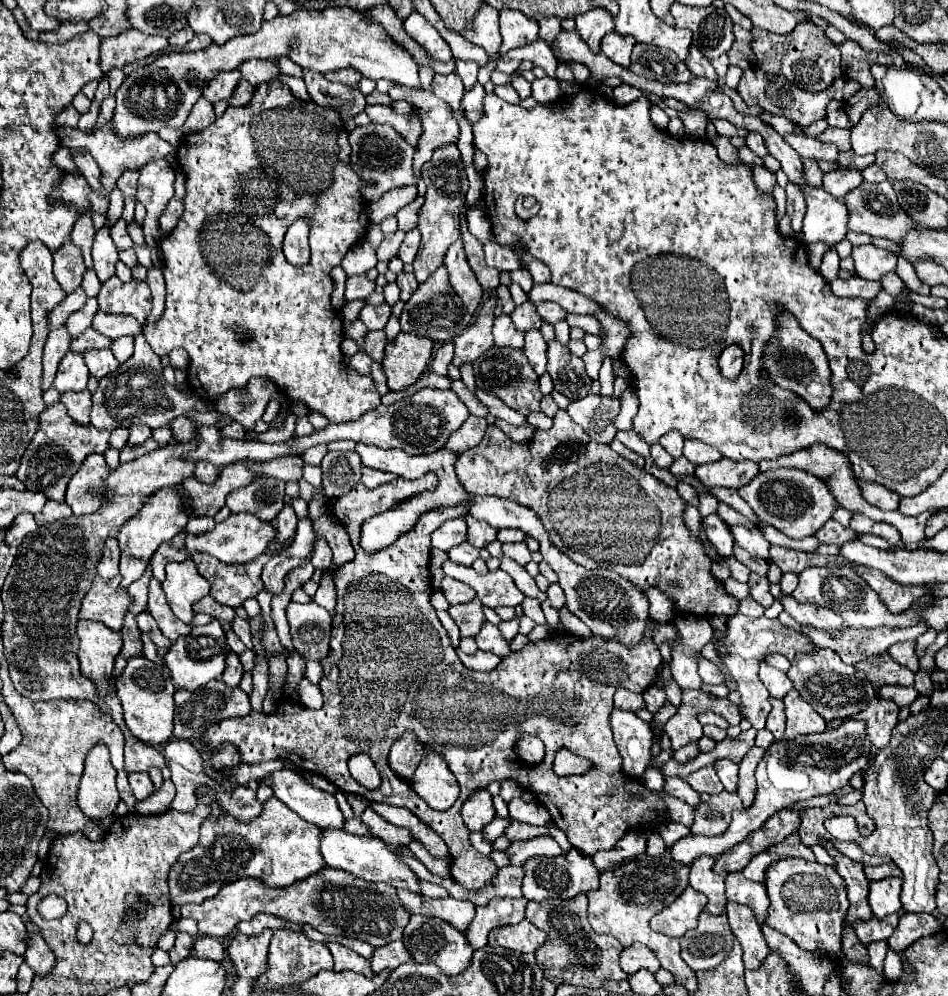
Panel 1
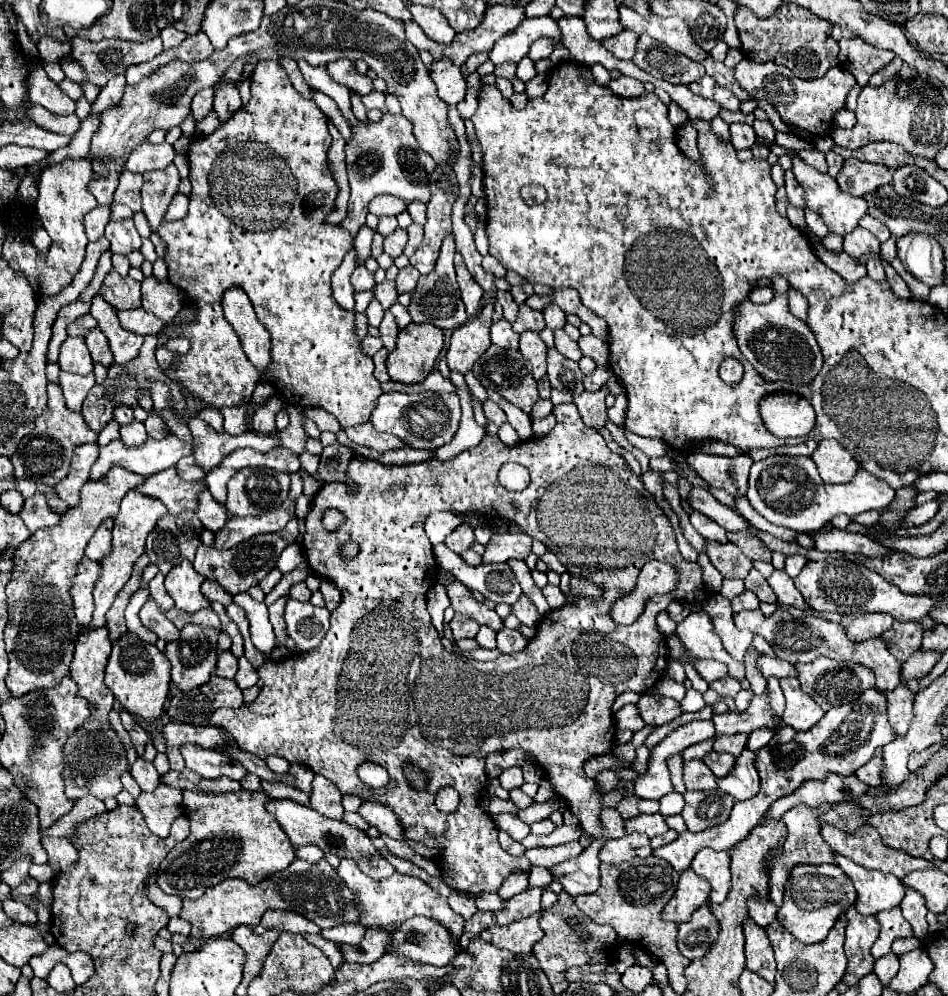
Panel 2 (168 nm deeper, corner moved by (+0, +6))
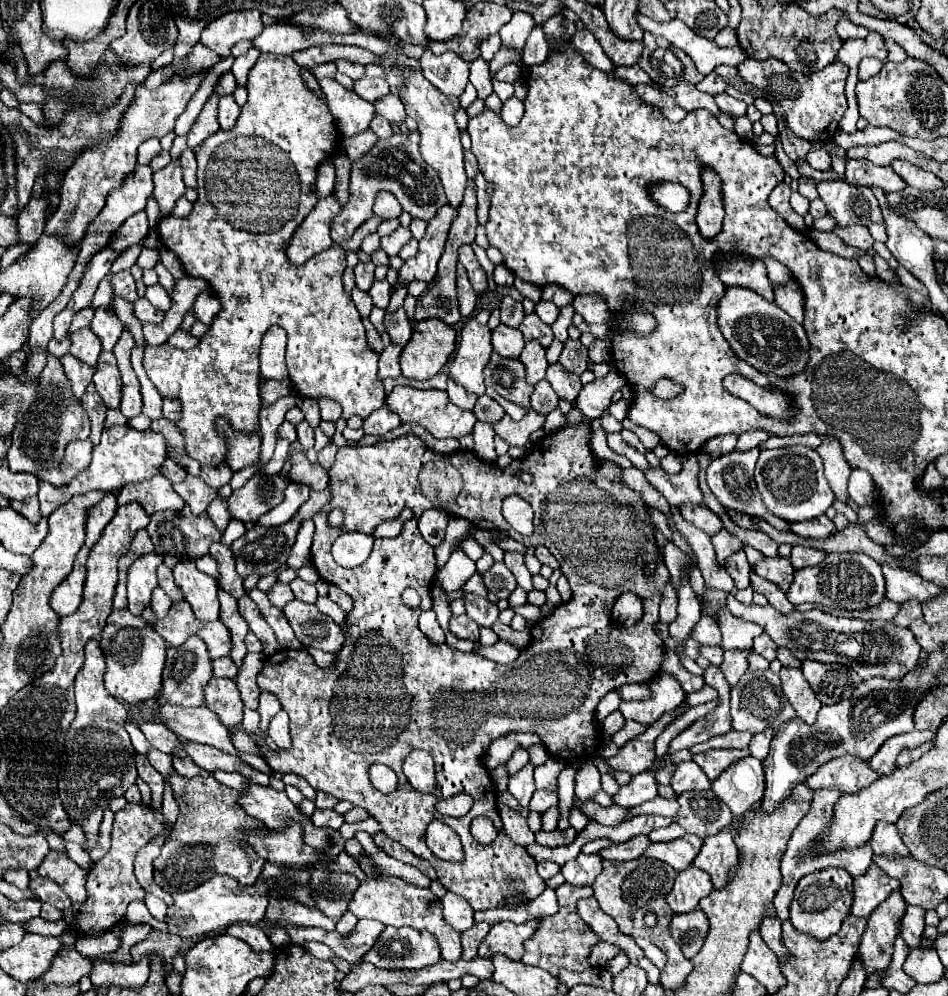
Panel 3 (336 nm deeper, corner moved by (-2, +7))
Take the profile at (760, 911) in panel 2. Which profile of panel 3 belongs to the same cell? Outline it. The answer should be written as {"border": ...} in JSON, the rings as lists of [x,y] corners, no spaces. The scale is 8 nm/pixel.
{"border":[[[768,917],[768,919],[764,919],[764,923],[760,925],[760,935],[762,935],[762,939],[766,941],[766,945],[768,945],[778,957],[788,955],[786,947],[780,943],[780,919],[778,919],[778,917]]]}

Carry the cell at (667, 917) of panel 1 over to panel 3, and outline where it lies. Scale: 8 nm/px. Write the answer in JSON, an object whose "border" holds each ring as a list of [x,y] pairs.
{"border":[[[690,865],[686,871],[680,871],[670,895],[666,897],[674,913],[690,913],[698,907],[698,901],[714,889],[712,879],[702,869]]]}

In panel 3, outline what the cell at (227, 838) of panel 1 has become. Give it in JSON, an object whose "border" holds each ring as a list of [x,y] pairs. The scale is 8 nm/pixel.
{"border":[[[174,773],[170,777],[174,799],[180,805],[178,821],[170,837],[166,839],[160,857],[154,861],[154,881],[168,893],[186,891],[206,883],[216,873],[234,877],[240,885],[252,885],[260,871],[264,869],[266,859],[260,859],[256,851],[244,843],[244,835],[252,831],[260,831],[260,835],[268,835],[268,827],[260,823],[260,819],[252,819],[246,811],[236,803],[240,791],[220,785],[212,775],[208,777],[180,777]]]}

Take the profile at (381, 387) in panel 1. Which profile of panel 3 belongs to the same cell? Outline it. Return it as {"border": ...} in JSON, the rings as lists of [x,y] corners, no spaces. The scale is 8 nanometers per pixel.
{"border":[[[388,345],[380,353],[380,361],[378,361],[378,377],[380,379],[400,377],[400,365],[398,365],[400,353],[402,353],[402,347],[398,347],[398,345]]]}

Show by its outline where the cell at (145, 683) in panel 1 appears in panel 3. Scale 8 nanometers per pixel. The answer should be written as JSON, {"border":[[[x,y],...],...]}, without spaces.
{"border":[[[126,609],[112,611],[102,631],[100,647],[106,657],[104,683],[106,683],[106,691],[112,697],[132,705],[158,697],[162,687],[166,645],[164,639],[152,627],[148,627],[148,623],[142,617],[136,617]]]}

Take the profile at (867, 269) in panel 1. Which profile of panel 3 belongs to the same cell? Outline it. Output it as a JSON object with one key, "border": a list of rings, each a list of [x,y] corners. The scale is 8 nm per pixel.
{"border":[[[864,225],[836,227],[834,233],[836,233],[846,245],[850,245],[850,247],[860,247],[860,249],[868,251],[868,249],[872,249],[872,245],[874,245],[874,239],[872,239],[868,227],[864,227]]]}

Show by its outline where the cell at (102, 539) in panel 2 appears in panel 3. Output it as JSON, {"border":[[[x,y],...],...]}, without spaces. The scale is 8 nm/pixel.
{"border":[[[106,495],[102,499],[102,503],[98,503],[96,507],[92,507],[88,511],[88,525],[86,525],[86,547],[94,547],[104,531],[104,527],[112,521],[112,515],[116,513],[118,505],[116,505],[116,497],[114,495]]]}

